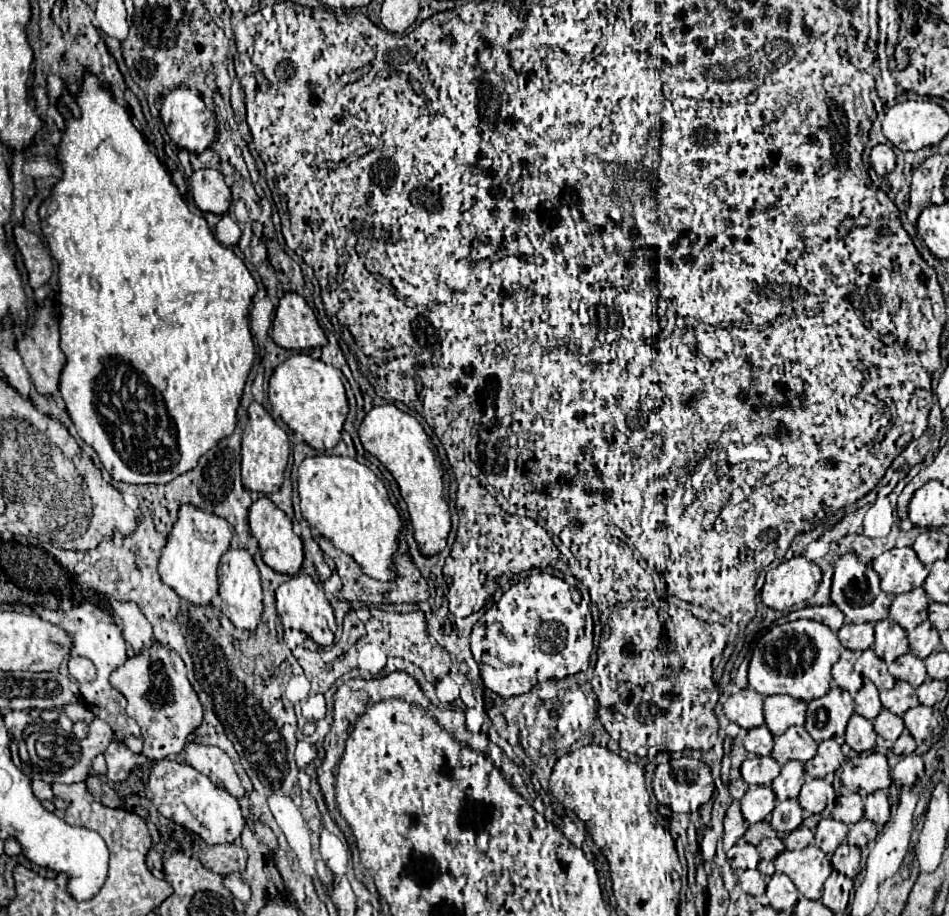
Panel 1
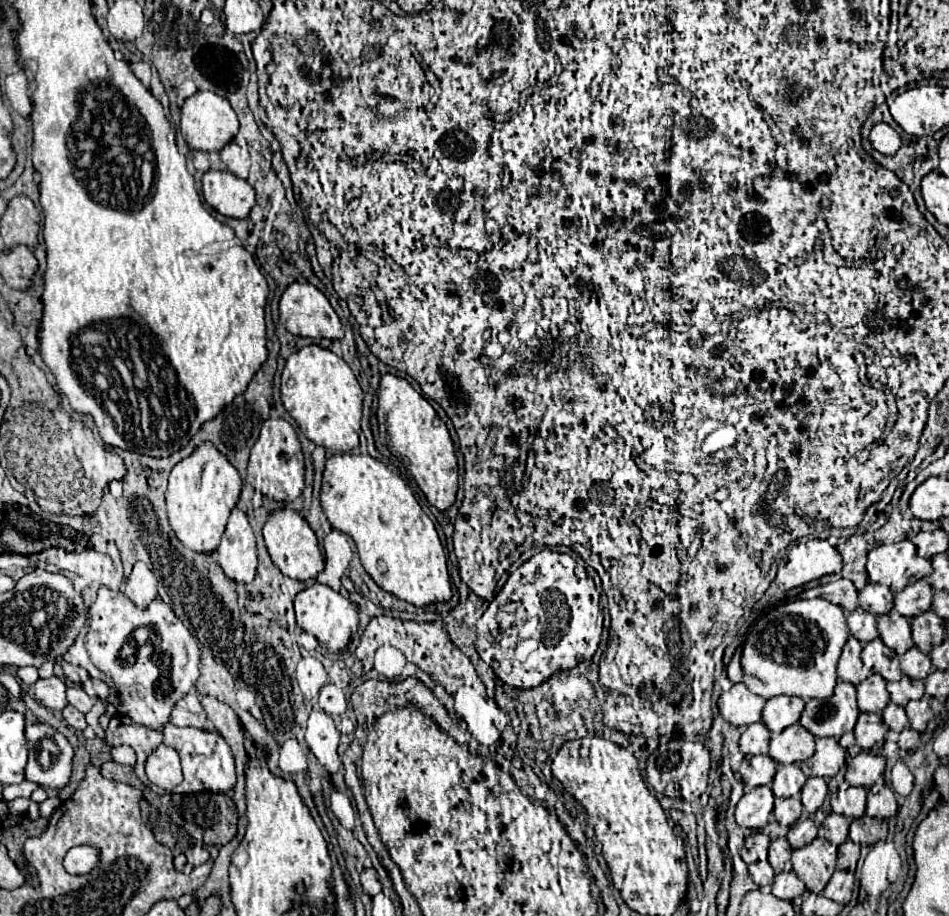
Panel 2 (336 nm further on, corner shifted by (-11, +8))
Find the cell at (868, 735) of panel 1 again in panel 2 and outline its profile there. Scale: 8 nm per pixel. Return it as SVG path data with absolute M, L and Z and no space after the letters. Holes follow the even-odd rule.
M862 712L858 722L856 722L856 728L854 728L854 734L856 734L856 744L862 748L862 750L870 750L874 746L882 746L884 744L884 734L886 734L886 726L882 722L882 716L880 714L870 714L870 712Z

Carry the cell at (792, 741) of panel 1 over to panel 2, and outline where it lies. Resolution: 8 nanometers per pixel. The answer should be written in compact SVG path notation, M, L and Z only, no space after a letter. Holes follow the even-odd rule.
M792 724L782 734L772 738L768 756L780 764L808 760L814 754L814 740L814 734L810 734L802 724Z

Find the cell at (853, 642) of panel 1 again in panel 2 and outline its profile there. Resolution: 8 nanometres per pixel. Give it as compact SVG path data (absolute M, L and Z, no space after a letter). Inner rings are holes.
M856 608L850 616L848 616L848 628L852 632L854 638L858 638L862 644L878 638L878 628L876 628L876 616L868 614L866 610Z

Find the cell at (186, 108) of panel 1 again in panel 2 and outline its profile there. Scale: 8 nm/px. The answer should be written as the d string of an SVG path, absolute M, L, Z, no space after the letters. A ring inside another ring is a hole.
M198 90L194 96L186 98L182 104L182 122L180 132L190 146L190 150L204 150L204 152L220 152L238 132L238 118L232 110L230 102L214 92Z

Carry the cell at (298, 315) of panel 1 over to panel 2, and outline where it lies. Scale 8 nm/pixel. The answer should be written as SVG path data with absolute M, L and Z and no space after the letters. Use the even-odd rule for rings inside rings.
M290 284L286 292L280 298L280 324L294 336L304 338L328 338L328 340L342 340L344 328L340 324L340 318L336 316L334 308L330 306L328 298L312 284Z

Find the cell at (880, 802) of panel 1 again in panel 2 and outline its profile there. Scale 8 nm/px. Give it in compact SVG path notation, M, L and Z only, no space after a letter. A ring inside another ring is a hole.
M878 778L876 784L868 790L868 806L866 814L874 818L892 818L898 812L898 804L894 792L886 786L884 778Z

